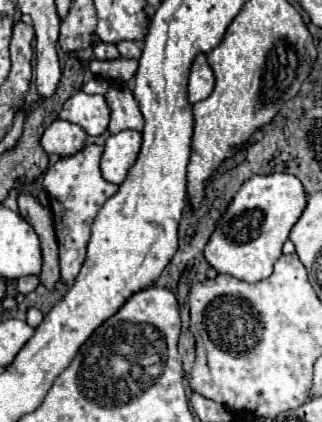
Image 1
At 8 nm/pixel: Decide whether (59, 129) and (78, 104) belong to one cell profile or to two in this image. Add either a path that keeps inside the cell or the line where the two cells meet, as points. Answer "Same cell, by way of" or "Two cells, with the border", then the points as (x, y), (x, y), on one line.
Two cells, with the border (59, 119), (67, 120), (68, 122), (78, 124), (78, 126), (81, 126), (82, 130), (86, 132), (87, 137)

